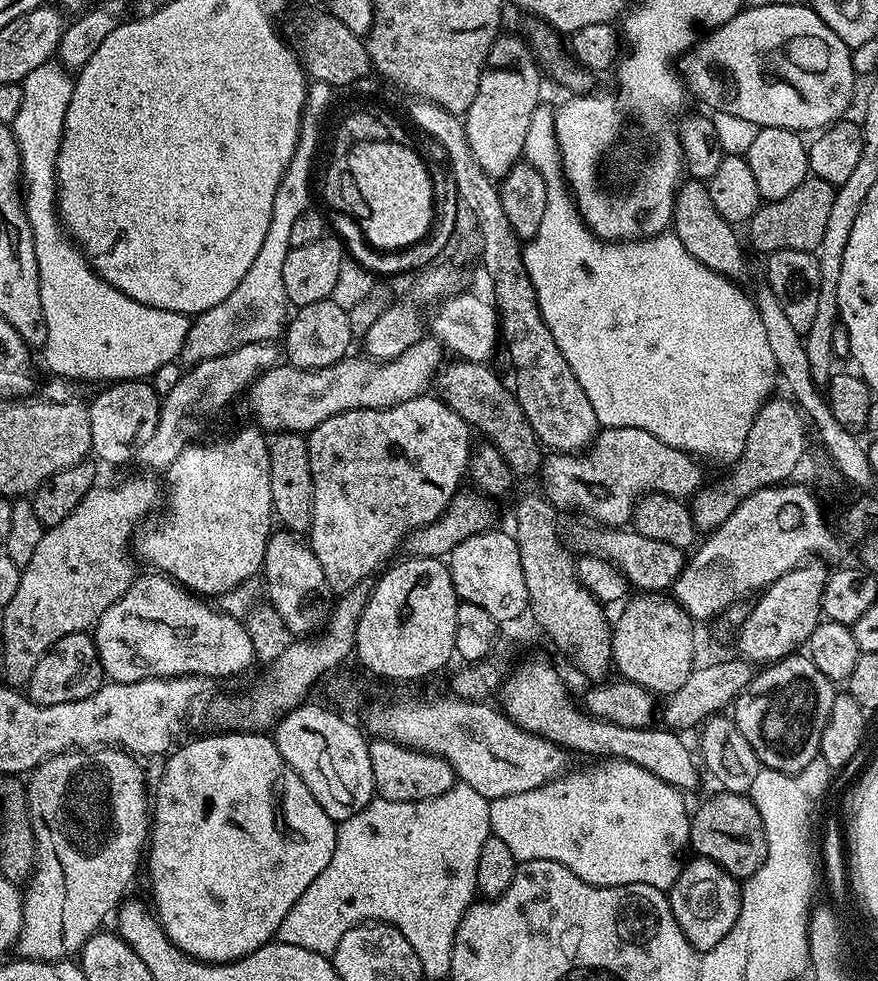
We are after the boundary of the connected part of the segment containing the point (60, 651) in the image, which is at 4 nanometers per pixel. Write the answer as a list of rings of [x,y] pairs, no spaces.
[[[88,632],[66,634],[34,666],[26,685],[26,695],[35,704],[54,706],[58,702],[78,702],[78,698],[90,698],[105,683],[104,667],[96,649],[96,641]]]

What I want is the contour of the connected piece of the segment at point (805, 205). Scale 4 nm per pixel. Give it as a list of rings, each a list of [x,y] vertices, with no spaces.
[[[809,175],[786,198],[761,203],[760,209],[752,215],[746,225],[748,240],[763,254],[778,250],[802,250],[815,253],[829,221],[830,208],[834,204],[837,189],[822,178]]]

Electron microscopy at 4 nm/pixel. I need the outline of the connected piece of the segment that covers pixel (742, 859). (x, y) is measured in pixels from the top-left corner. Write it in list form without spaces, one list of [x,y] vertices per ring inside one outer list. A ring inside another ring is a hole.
[[[723,790],[717,793],[717,796],[702,801],[697,808],[695,805],[690,816],[688,843],[696,856],[722,866],[722,870],[743,882],[762,866],[766,858],[766,830],[751,796]]]

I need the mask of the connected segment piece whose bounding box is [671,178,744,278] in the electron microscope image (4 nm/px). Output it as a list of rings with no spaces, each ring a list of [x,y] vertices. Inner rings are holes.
[[[685,179],[683,183],[681,183],[680,187],[676,190],[676,201],[674,202],[674,214],[672,215],[671,227],[674,229],[676,237],[682,242],[682,246],[686,246],[686,250],[690,252],[694,256],[694,258],[698,262],[702,262],[702,266],[706,266],[710,270],[714,270],[718,274],[722,274],[723,276],[727,276],[729,278],[740,278],[740,275],[744,272],[744,252],[740,249],[740,240],[736,237],[737,229],[733,227],[731,224],[727,224],[725,220],[718,214],[718,210],[714,210],[714,202],[710,198],[710,194],[708,193],[708,185],[703,180],[696,179]]]

